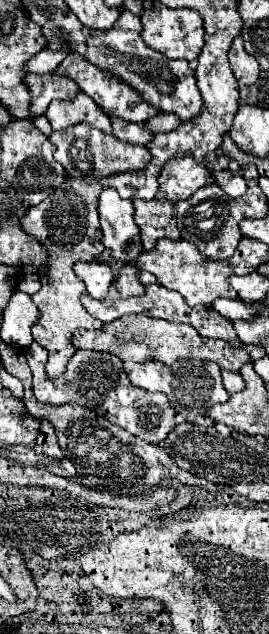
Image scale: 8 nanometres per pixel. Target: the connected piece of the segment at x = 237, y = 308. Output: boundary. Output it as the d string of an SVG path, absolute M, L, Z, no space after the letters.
M218 298L214 300L212 308L216 308L216 312L226 318L228 322L234 322L234 320L246 320L246 304L244 301L238 300L226 300L226 298Z

